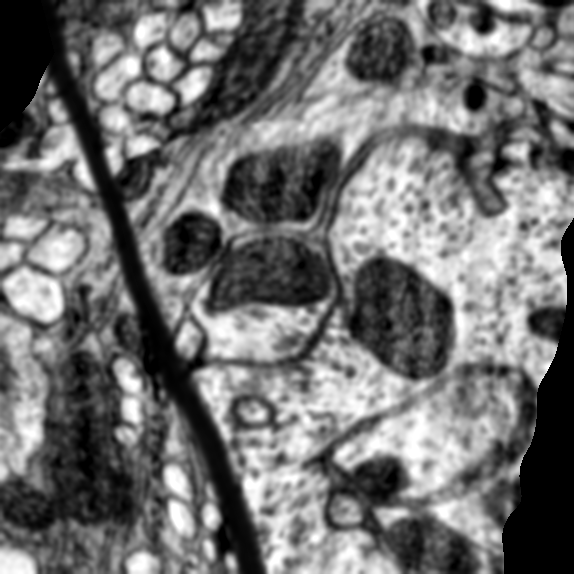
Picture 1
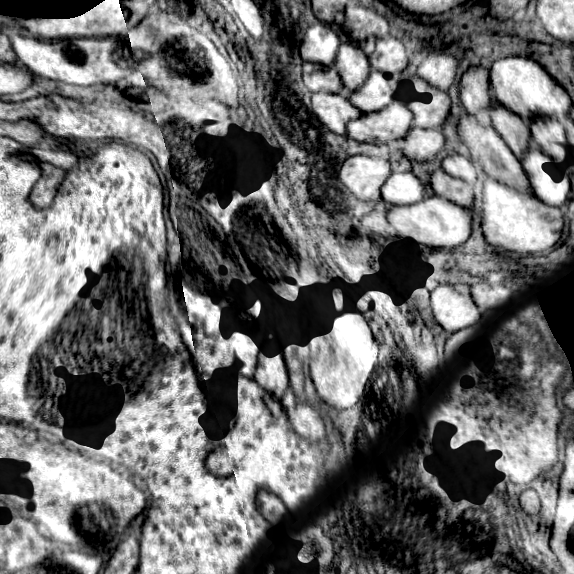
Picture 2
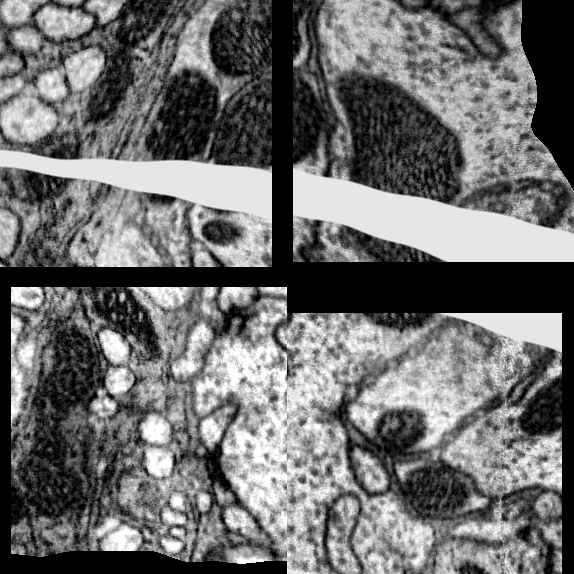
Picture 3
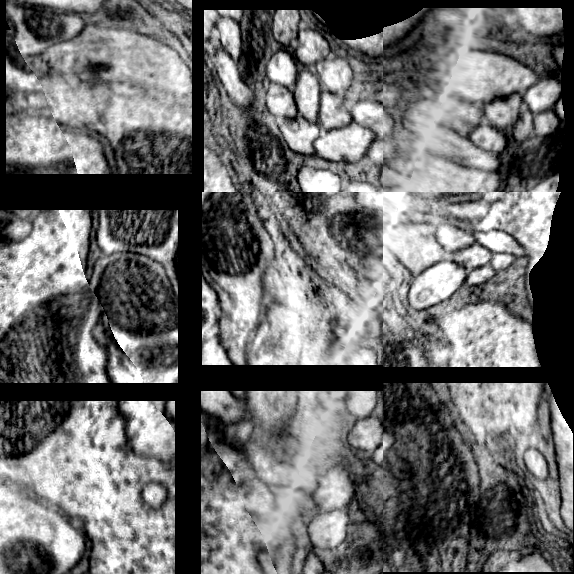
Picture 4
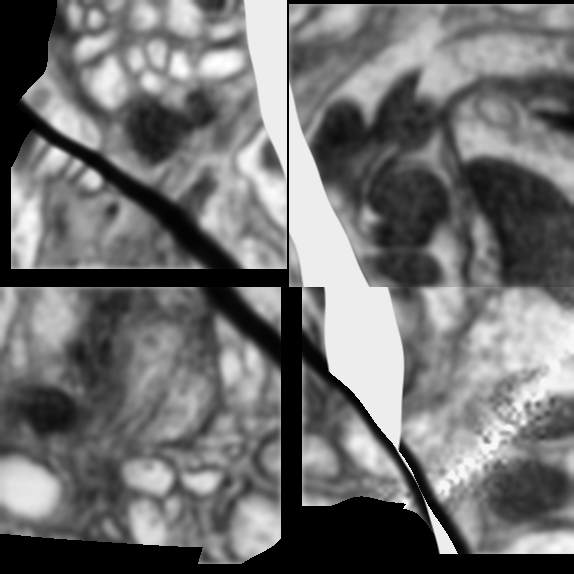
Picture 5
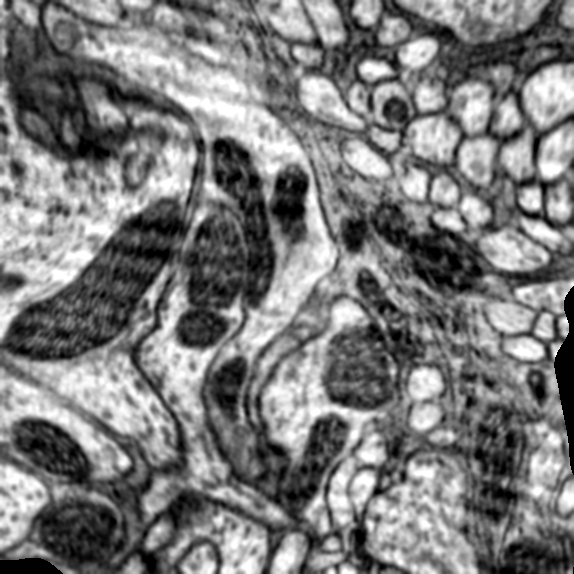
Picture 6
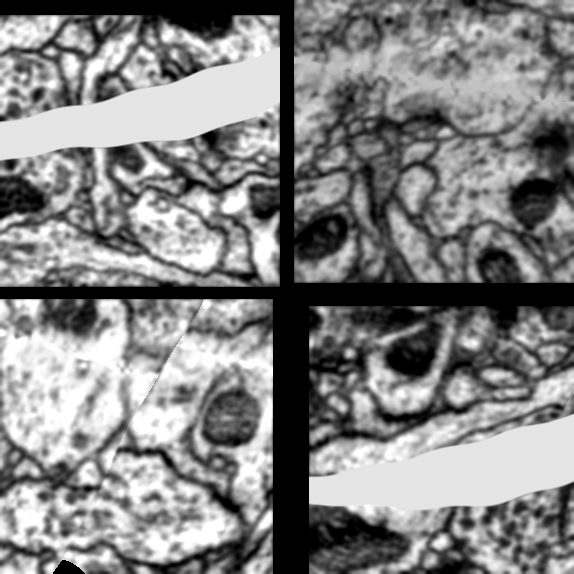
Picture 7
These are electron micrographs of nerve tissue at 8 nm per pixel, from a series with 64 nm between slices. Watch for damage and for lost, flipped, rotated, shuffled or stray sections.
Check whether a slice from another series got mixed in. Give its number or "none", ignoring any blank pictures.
7

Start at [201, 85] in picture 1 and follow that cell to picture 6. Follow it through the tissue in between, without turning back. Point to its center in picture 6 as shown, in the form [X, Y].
[390, 142]

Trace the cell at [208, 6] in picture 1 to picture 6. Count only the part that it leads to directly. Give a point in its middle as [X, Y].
[372, 71]

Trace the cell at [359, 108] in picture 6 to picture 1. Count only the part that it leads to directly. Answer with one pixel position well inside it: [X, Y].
[210, 49]

